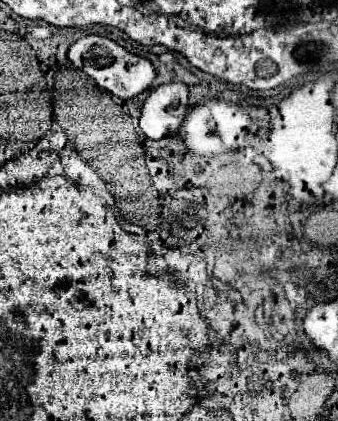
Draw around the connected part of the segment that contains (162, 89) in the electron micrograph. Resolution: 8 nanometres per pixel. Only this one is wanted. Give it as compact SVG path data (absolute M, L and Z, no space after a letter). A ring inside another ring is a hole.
M172 81L168 85L156 87L142 107L140 129L144 135L162 139L168 133L176 133L186 117L188 103L188 87L184 83Z

